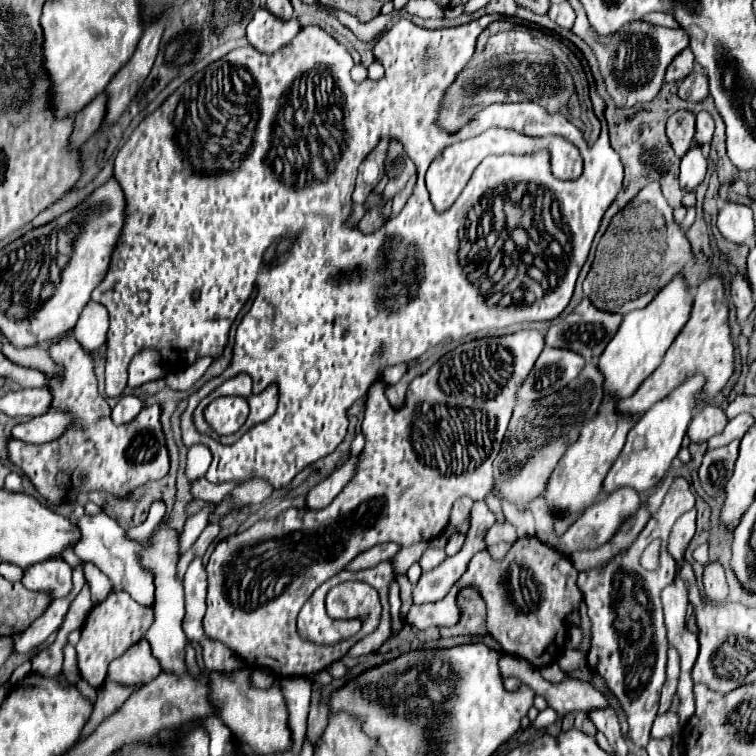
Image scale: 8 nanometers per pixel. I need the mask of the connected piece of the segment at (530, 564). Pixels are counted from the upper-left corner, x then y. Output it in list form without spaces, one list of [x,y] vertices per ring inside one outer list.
[[[525,537],[517,539],[501,561],[493,559],[487,551],[477,553],[451,591],[437,603],[413,605],[407,623],[417,629],[455,625],[460,619],[457,593],[473,585],[487,605],[487,635],[499,643],[505,655],[515,655],[529,661],[533,667],[543,667],[561,655],[563,649],[559,647],[565,643],[567,633],[565,619],[581,605],[583,595],[575,581],[577,569],[569,557],[557,553],[537,537]]]

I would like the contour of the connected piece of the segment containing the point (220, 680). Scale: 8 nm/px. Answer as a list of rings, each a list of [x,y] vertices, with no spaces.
[[[209,673],[209,681],[211,701],[221,711],[219,717],[225,721],[225,725],[229,725],[229,729],[233,729],[235,737],[253,749],[253,755],[273,755],[291,749],[293,741],[287,723],[289,713],[281,683],[277,679],[269,689],[253,689],[249,685],[249,673],[237,673],[237,677],[213,677],[213,673]]]

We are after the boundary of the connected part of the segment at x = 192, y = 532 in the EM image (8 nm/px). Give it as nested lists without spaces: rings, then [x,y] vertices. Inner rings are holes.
[[[205,505],[201,511],[197,511],[195,515],[191,515],[191,517],[185,521],[183,533],[180,534],[179,539],[180,554],[183,553],[183,551],[187,551],[187,549],[195,543],[199,535],[201,535],[201,531],[203,531],[205,525],[209,523],[209,517],[211,517],[211,513],[215,511],[215,507],[217,507],[217,505]]]

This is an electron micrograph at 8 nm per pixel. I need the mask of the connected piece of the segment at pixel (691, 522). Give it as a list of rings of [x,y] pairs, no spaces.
[[[695,509],[687,511],[685,515],[681,515],[675,525],[673,525],[673,531],[669,535],[669,543],[667,543],[667,551],[673,555],[673,559],[677,563],[683,561],[683,555],[685,555],[685,549],[691,541],[691,537],[695,534]]]

